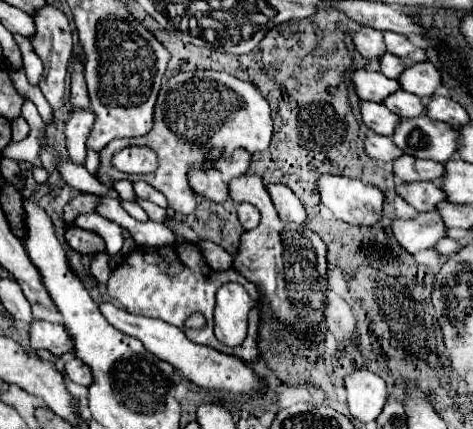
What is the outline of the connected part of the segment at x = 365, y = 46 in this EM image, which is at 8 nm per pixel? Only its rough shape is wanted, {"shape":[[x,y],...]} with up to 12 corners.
{"shape":[[361,26],[351,36],[357,52],[369,60],[385,54],[383,32]]}

